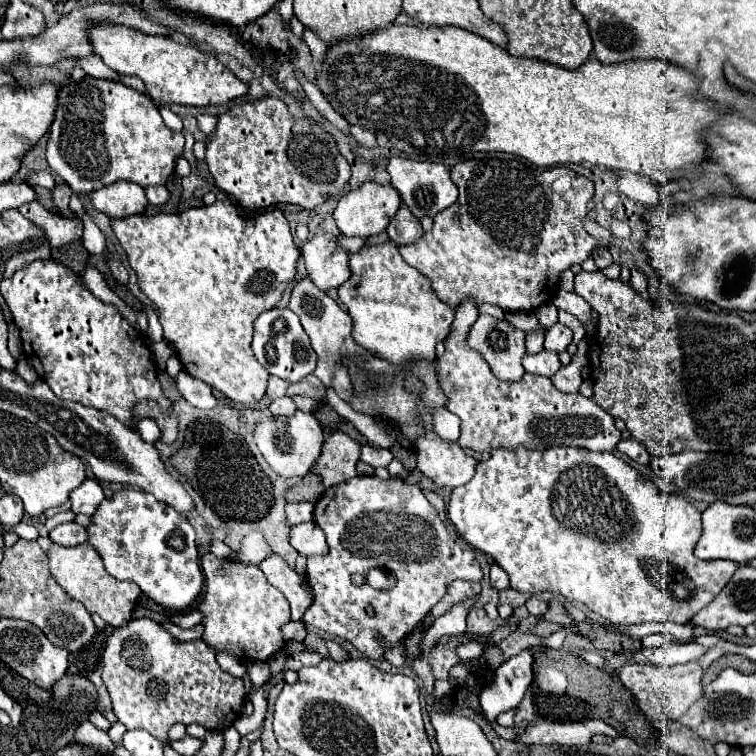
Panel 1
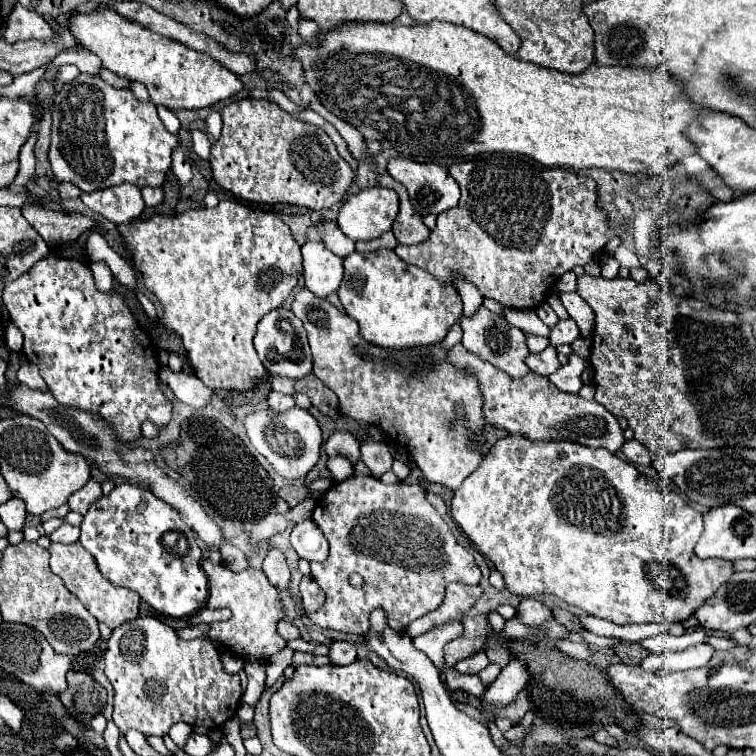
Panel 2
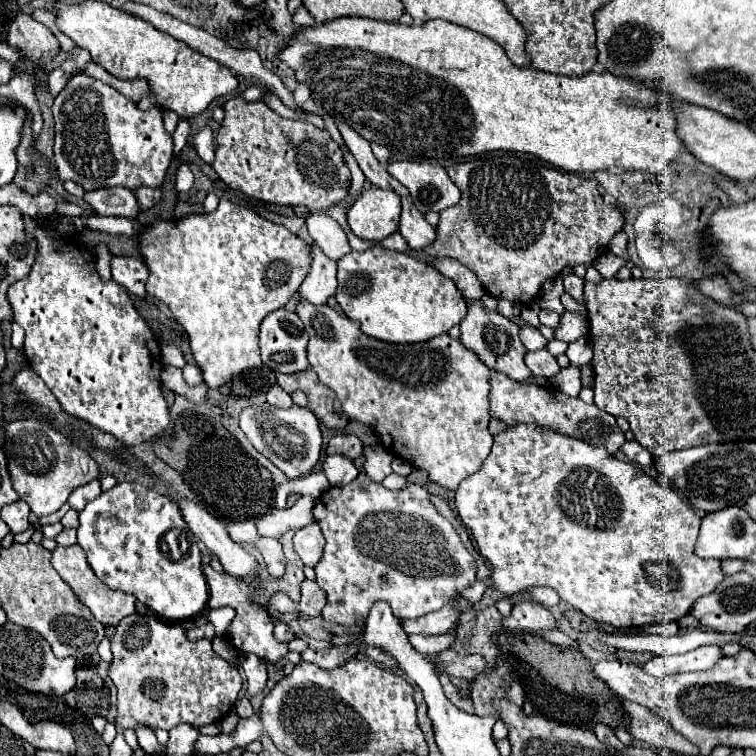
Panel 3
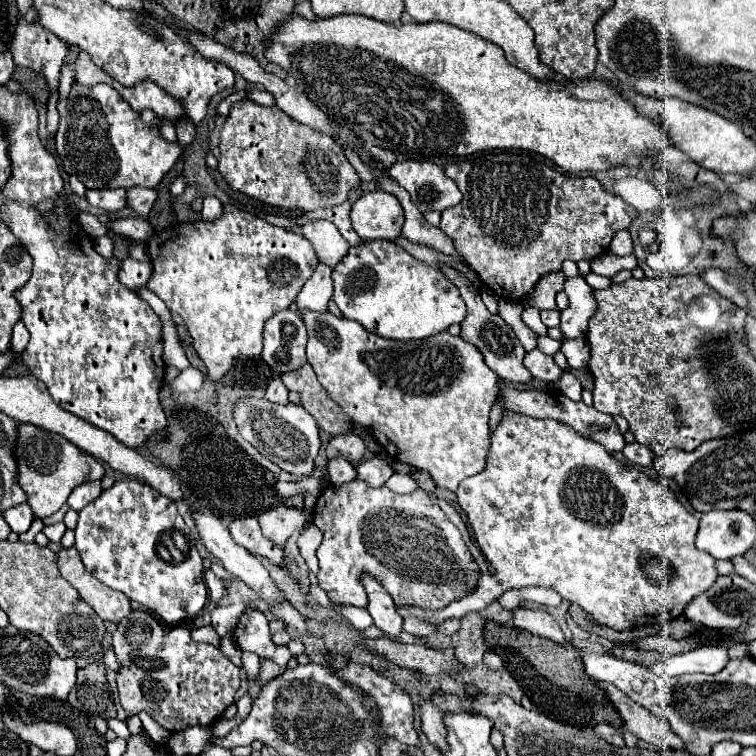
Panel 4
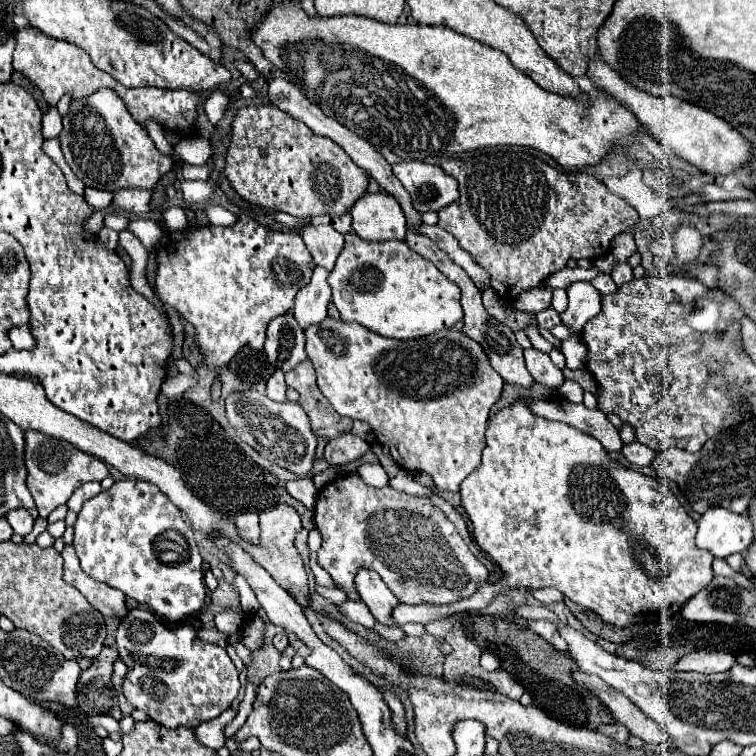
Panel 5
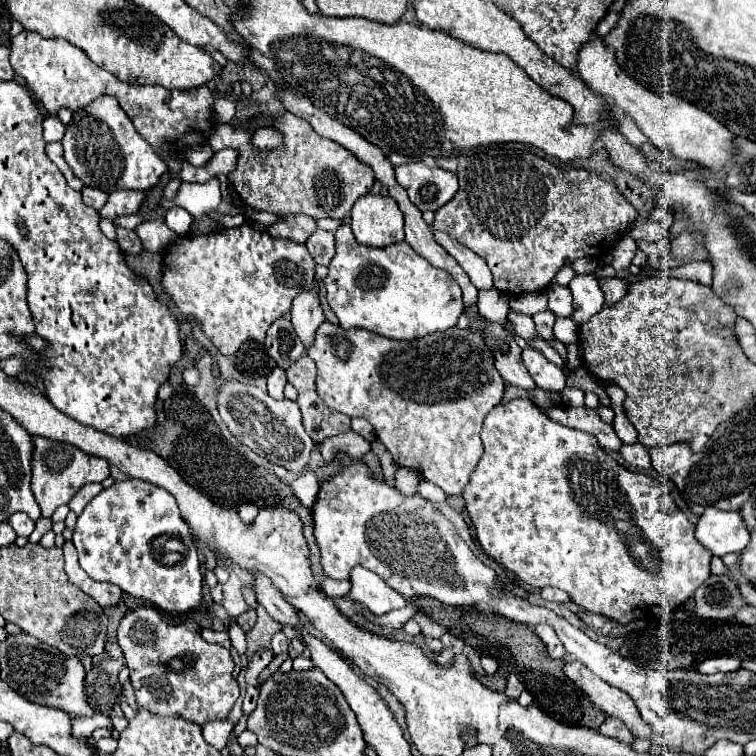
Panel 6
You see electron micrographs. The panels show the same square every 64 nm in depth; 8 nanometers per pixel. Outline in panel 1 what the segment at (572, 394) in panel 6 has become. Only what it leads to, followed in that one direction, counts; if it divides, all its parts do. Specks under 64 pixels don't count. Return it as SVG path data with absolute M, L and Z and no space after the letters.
M584 338L580 344L578 344L578 350L576 354L572 356L572 362L568 366L562 366L550 380L552 384L562 390L562 392L578 392L580 384L582 384L582 368L588 366L588 340Z

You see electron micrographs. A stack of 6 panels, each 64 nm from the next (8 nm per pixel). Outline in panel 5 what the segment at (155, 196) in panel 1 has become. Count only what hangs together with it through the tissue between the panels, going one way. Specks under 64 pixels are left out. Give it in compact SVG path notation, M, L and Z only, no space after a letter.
M140 188L116 190L110 208L112 208L112 210L128 210L128 212L142 214L142 212L148 212L150 196L152 196L150 190L140 190Z

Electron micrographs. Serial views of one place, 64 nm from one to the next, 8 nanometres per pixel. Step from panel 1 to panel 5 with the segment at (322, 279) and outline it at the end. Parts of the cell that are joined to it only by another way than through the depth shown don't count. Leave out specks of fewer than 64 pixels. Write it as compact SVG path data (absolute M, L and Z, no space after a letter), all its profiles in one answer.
M322 266L314 268L314 276L306 288L302 288L294 298L294 318L302 330L308 326L316 326L322 322L326 314L326 306L330 304L330 286L326 282L328 270Z

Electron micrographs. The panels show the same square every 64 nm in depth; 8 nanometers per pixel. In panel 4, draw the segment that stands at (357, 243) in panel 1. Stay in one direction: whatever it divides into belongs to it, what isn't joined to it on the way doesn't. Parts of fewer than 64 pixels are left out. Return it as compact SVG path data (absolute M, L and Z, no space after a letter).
M328 220L310 222L302 228L302 236L314 246L318 262L328 262L328 266L336 266L342 256L348 252L350 244L342 238L338 228Z

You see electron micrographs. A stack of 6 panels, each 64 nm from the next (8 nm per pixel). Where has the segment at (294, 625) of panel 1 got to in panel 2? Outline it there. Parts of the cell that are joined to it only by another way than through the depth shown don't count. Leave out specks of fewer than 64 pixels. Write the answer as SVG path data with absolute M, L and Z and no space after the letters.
M284 620L278 622L278 634L280 634L284 640L296 640L296 638L300 638L300 630L298 630L294 624L284 622Z

